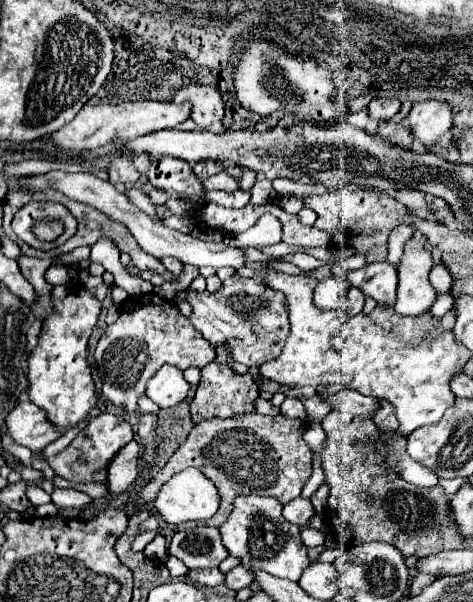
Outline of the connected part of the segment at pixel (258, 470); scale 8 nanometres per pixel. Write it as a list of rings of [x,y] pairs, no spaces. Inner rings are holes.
[[[242,414],[236,418],[214,418],[196,424],[190,430],[188,440],[172,454],[168,464],[154,476],[154,480],[140,492],[134,506],[144,506],[152,502],[152,494],[158,494],[160,486],[168,482],[176,472],[182,472],[188,466],[198,468],[212,480],[220,494],[220,508],[218,512],[202,522],[188,521],[178,525],[179,530],[202,526],[214,526],[226,522],[228,514],[232,512],[232,502],[236,494],[260,494],[260,496],[276,496],[282,504],[288,504],[292,498],[300,496],[304,484],[312,474],[312,452],[304,442],[304,432],[308,424],[302,420],[286,418],[284,414],[278,416],[262,416],[262,414]]]

